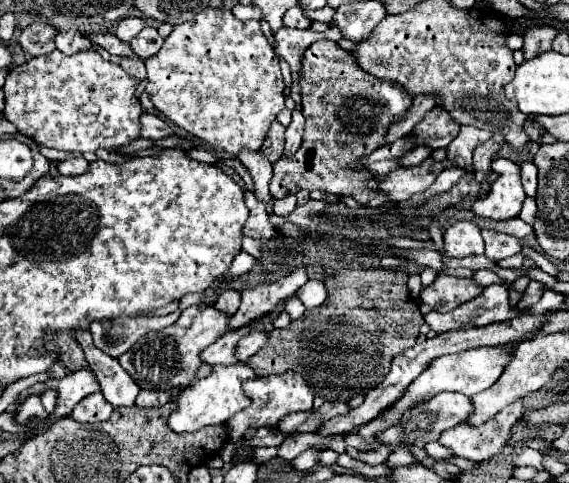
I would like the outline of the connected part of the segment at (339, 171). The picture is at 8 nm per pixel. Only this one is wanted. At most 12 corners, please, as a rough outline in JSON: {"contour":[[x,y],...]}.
{"contour":[[323,39],[305,51],[307,119],[271,195],[383,207],[361,159],[413,101]]}

